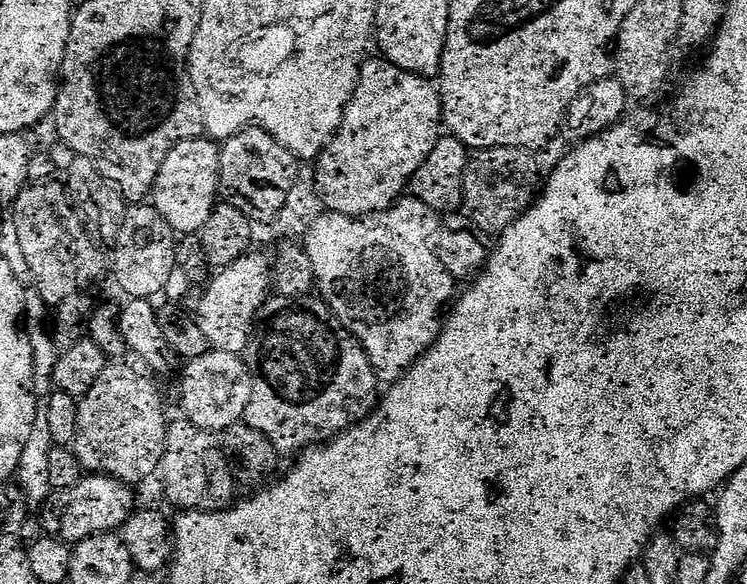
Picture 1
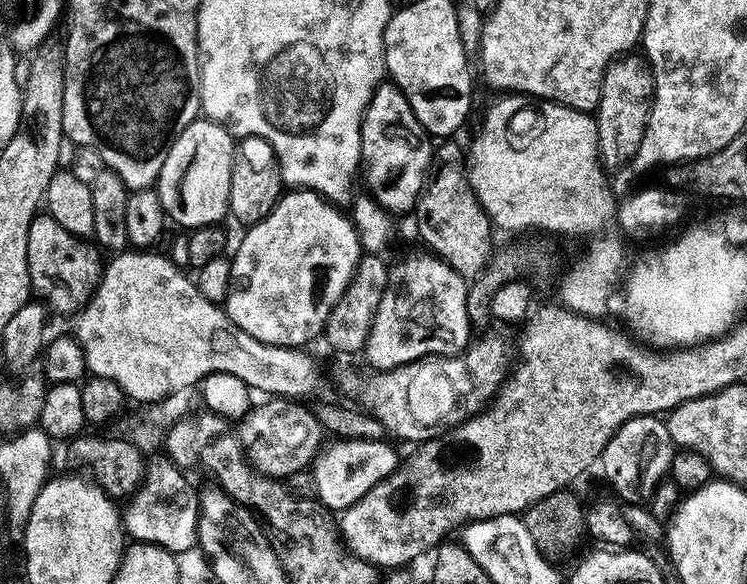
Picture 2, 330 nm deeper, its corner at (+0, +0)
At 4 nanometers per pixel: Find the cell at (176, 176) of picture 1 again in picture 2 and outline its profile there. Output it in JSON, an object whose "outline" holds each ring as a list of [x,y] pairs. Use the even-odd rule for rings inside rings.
{"outline":[[[197,118],[192,121],[182,134],[170,146],[170,154],[166,154],[166,162],[162,162],[162,170],[156,179],[154,191],[160,195],[164,207],[165,217],[176,224],[181,224],[181,229],[191,230],[201,228],[207,224],[220,224],[223,216],[229,215],[228,203],[230,202],[230,178],[236,157],[237,141],[220,124],[207,118]]]}

